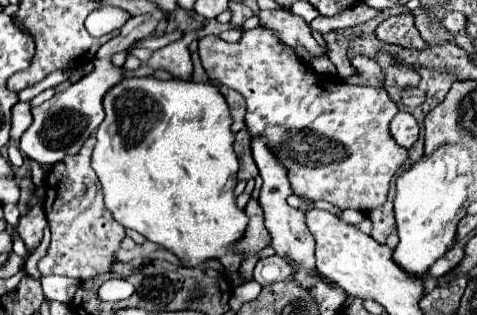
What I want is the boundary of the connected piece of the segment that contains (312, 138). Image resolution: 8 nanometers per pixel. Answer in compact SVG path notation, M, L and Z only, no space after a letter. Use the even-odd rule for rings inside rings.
M249 29L239 43L227 43L215 35L199 39L199 57L213 81L227 85L243 95L247 103L245 125L251 135L265 135L271 151L289 171L289 181L295 195L307 195L309 199L325 199L341 209L357 209L369 213L379 207L389 191L393 175L407 161L407 149L393 143L389 137L389 121L399 111L397 103L385 89L345 85L337 77L315 73L305 61L297 61L297 55L273 37L269 29Z

